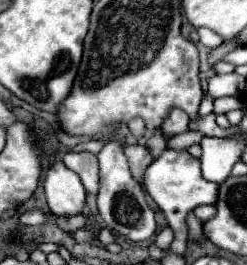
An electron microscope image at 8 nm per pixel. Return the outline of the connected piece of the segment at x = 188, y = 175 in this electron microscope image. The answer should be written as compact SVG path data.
M165 150L159 158L155 158L143 172L143 180L141 186L145 188L145 192L155 200L155 204L163 210L167 224L173 228L175 232L175 242L177 244L185 244L187 240L187 224L185 224L185 216L201 204L215 204L217 202L217 184L205 180L201 176L201 168L199 168L199 160L193 158L187 150Z

